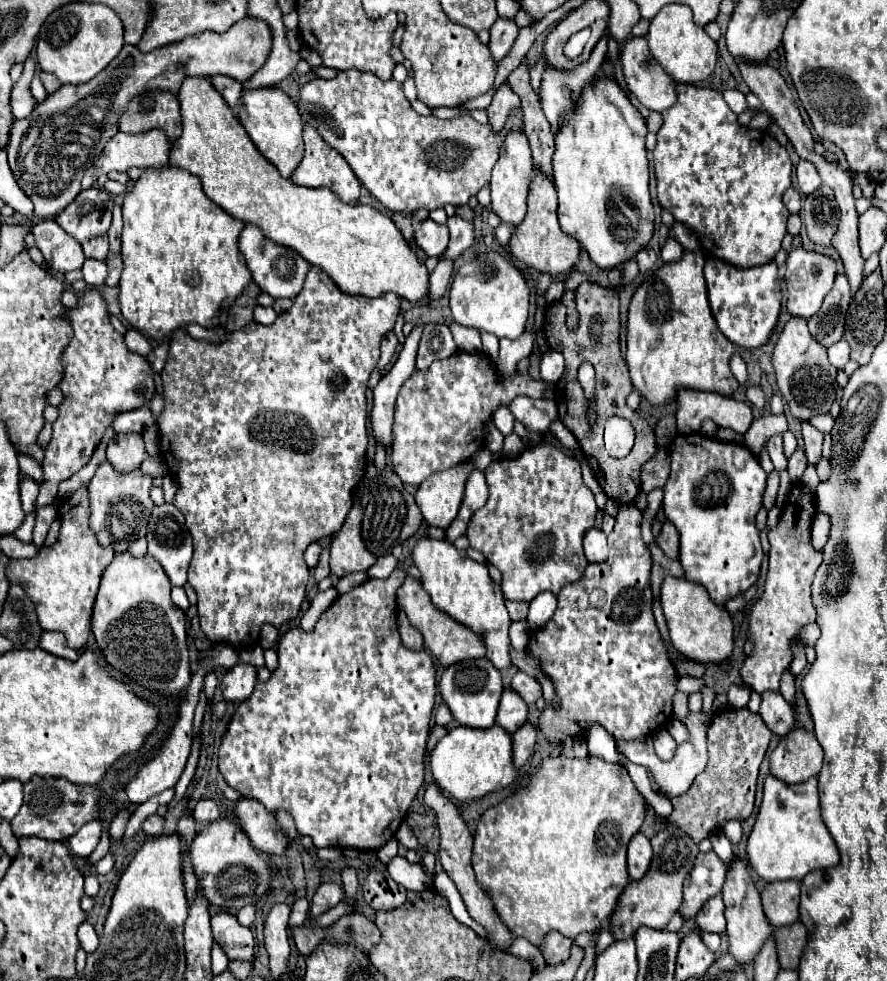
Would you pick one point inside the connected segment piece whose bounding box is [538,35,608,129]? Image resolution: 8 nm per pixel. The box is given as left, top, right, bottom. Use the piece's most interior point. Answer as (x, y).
(558, 89)

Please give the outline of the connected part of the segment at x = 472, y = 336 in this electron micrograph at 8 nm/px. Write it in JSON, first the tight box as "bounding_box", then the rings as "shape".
{"bounding_box":[450,323,482,353],"shape":[[[452,323],[450,331],[454,335],[454,341],[456,341],[458,349],[464,349],[464,351],[470,351],[470,353],[475,353],[473,352],[475,350],[481,351],[482,342],[477,329],[470,329],[470,327],[462,327],[458,323]]]}

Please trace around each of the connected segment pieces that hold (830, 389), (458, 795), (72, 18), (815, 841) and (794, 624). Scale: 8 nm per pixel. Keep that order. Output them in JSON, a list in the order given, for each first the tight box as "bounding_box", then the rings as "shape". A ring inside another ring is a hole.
[{"bounding_box":[772,317,838,421],"shape":[[[792,317],[776,347],[774,347],[774,355],[772,355],[772,365],[776,371],[776,381],[778,381],[778,389],[782,393],[782,397],[786,399],[790,413],[800,419],[806,421],[814,415],[820,413],[828,413],[834,399],[836,399],[836,373],[838,369],[828,361],[826,357],[826,347],[820,345],[808,331],[806,321],[802,321],[800,317]]]},{"bounding_box":[430,725,520,801],"shape":[[[462,725],[450,729],[434,747],[430,767],[436,785],[458,801],[480,799],[492,791],[500,791],[512,785],[520,773],[512,763],[512,735],[498,725],[492,725],[490,729],[470,729]]]},{"bounding_box":[38,3,124,85],"shape":[[[68,3],[56,9],[38,35],[38,65],[54,73],[64,85],[80,85],[96,77],[124,47],[124,25],[120,17],[102,3]]]},{"bounding_box":[748,775,840,881],"shape":[[[772,775],[764,779],[762,805],[748,837],[748,861],[766,881],[802,881],[802,877],[810,871],[840,863],[836,843],[820,815],[818,777],[798,785],[786,785]]]},{"bounding_box":[740,483,822,693],"shape":[[[792,483],[788,501],[782,509],[782,517],[774,529],[770,529],[770,553],[768,553],[768,573],[762,597],[754,603],[750,611],[750,625],[746,639],[754,643],[754,651],[740,667],[740,677],[746,687],[756,693],[778,691],[780,677],[792,663],[792,645],[798,643],[798,633],[808,623],[816,621],[816,607],[812,603],[812,581],[816,569],[822,565],[822,551],[812,547],[812,519],[816,515],[814,493],[810,493],[802,483]]]}]

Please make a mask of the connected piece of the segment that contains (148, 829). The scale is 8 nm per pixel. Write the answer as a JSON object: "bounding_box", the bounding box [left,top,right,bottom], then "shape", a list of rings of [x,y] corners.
{"bounding_box":[142,815,164,837],"shape":[[[150,815],[150,817],[146,817],[146,821],[142,823],[142,831],[144,831],[146,835],[150,835],[150,837],[156,837],[156,835],[160,835],[162,825],[164,825],[164,819],[162,819],[160,815]]]}

